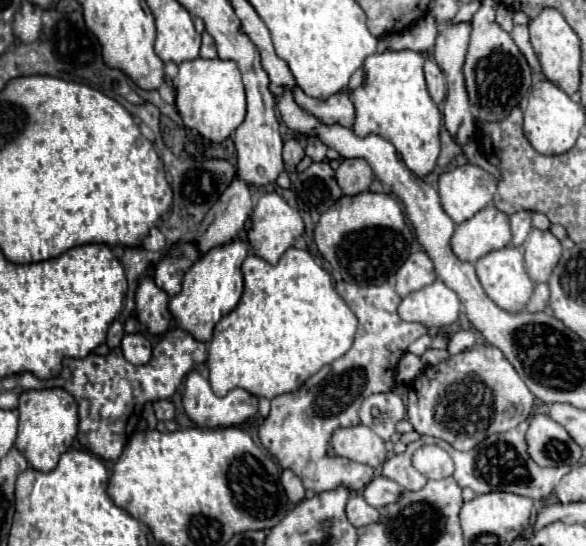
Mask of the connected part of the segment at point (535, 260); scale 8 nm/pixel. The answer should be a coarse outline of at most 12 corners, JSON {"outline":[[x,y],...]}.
{"outline":[[534,229],[524,257],[534,283],[548,281],[560,255],[552,233]]}

